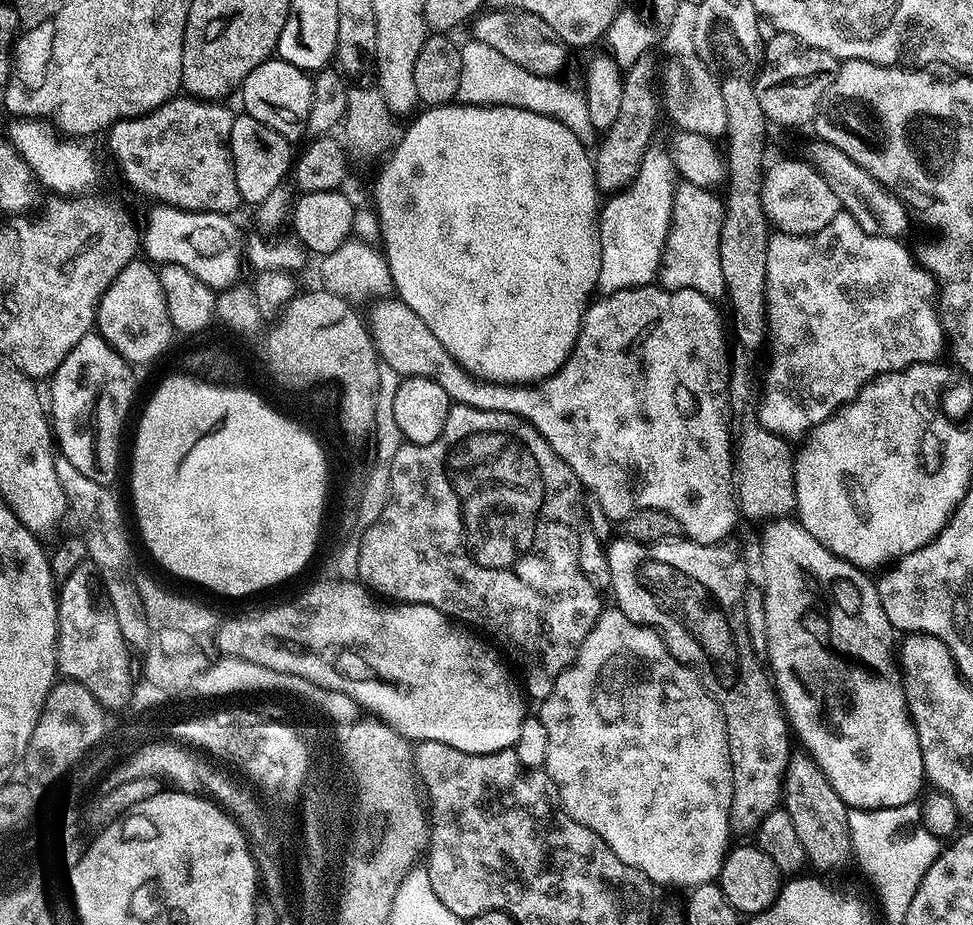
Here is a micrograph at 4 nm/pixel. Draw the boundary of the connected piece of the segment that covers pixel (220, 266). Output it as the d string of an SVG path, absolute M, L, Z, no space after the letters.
M156 206L142 232L147 259L157 265L177 264L197 276L213 290L231 288L241 279L240 263L246 260L246 244L231 215L223 212L182 212L179 208Z

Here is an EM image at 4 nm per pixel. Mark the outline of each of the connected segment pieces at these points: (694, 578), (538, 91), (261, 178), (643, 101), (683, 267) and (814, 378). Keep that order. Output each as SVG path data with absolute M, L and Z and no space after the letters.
M673 538L661 542L660 550L656 550L656 554L650 554L650 544L646 544L646 554L636 568L636 580L654 600L614 600L614 604L635 624L647 624L655 628L664 637L664 644L672 657L691 666L708 693L720 703L728 731L732 763L732 809L728 812L728 823L733 833L752 834L762 818L766 818L766 814L770 814L781 803L784 772L788 769L790 755L790 725L788 717L784 715L775 683L747 633L743 598L750 583L748 568L740 561L738 553L724 547L728 546L723 543L695 544L687 538Z
M474 38L469 39L469 44L459 45L462 58L461 82L455 99L462 104L476 104L480 108L495 106L498 108L521 108L530 110L534 114L542 114L546 118L554 118L562 122L582 142L582 146L591 149L598 140L598 130L590 122L589 106L585 93L578 87L571 88L563 84L560 78L539 76L530 70L522 70L510 62L498 50L486 46Z
M247 114L236 116L234 126L230 130L230 150L232 165L238 182L238 194L245 205L259 206L270 197L275 196L284 175L289 175L294 164L293 145L278 130L258 122L258 118L250 118Z
M637 62L623 73L622 106L619 107L617 120L603 133L595 149L596 186L601 193L617 194L632 184L642 166L646 150L653 143L658 96L652 93L652 68L646 63Z
M683 181L673 193L672 221L669 224L668 238L664 248L657 281L663 288L674 290L694 289L711 300L718 300L725 295L726 284L720 266L720 234L724 218L723 199L712 194L712 190Z
M843 210L837 212L836 217L822 230L809 236L792 236L782 231L769 235L765 276L766 340L768 344L772 343L772 361L768 364L768 404L761 403L758 408L761 424L766 430L783 438L803 437L817 424L822 423L827 416L832 415L836 409L841 408L849 400L853 400L869 380L874 380L886 372L897 372L900 368L908 368L912 364L931 364L941 359L940 351L945 351L946 337L944 329L940 327L940 318L932 301L938 286L932 276L924 268L918 266L913 253L909 249L907 252L900 243L899 239L867 233L848 212Z

